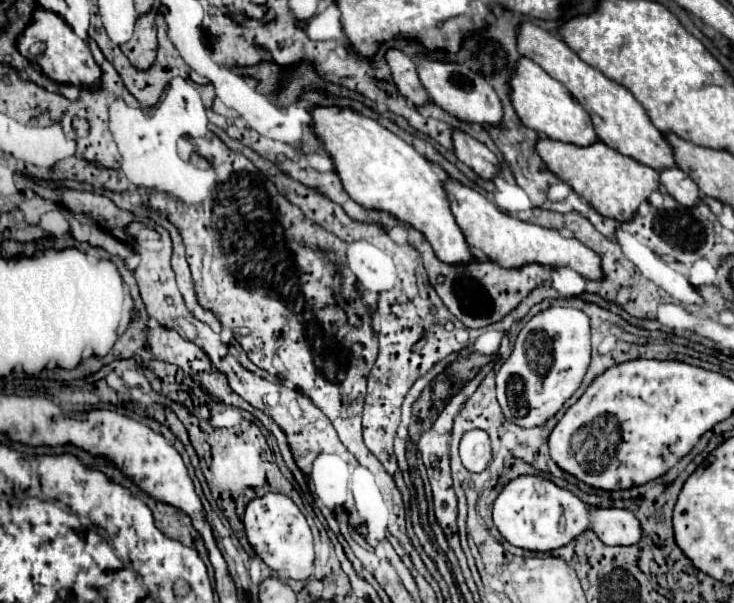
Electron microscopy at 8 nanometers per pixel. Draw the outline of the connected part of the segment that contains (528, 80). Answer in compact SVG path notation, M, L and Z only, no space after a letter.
M522 57L518 61L518 69L510 79L512 87L512 105L520 117L520 121L540 133L542 137L554 139L554 141L564 141L564 143L574 143L578 147L588 147L598 143L598 135L592 127L590 115L586 109L572 97L572 93L556 79L552 79L538 63L534 63L528 57Z

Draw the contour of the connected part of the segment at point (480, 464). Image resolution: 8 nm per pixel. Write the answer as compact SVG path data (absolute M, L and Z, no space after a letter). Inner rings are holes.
M482 429L468 431L460 441L460 459L470 473L480 473L492 459L490 437Z

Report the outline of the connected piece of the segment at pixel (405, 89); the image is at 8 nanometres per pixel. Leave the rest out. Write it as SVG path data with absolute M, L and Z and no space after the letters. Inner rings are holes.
M390 49L386 53L386 59L388 59L388 65L390 65L392 75L394 75L394 83L398 85L400 93L408 101L412 101L416 107L428 105L430 97L428 97L424 85L418 79L416 63L410 57L406 57L402 51L398 51L398 49Z

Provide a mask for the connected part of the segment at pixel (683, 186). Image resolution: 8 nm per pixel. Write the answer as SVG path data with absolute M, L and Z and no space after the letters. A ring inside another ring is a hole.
M672 167L672 169L662 171L660 173L660 183L680 205L684 205L684 207L698 205L700 189L682 169Z

